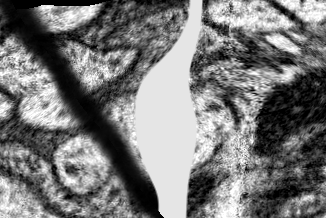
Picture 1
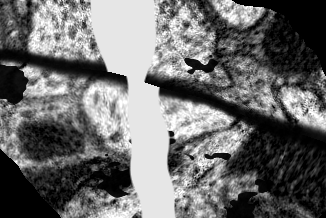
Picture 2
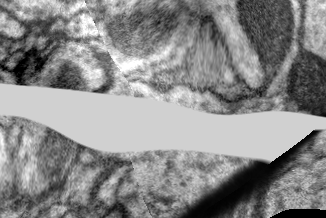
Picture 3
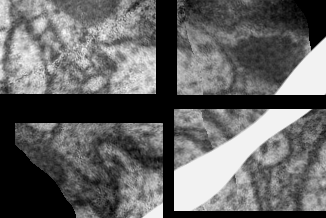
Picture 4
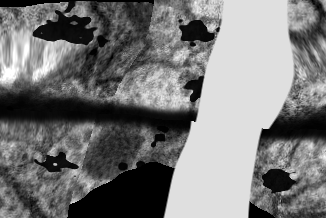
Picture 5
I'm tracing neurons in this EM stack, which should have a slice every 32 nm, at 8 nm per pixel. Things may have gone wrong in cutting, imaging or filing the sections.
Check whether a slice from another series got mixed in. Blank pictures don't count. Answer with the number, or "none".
3

